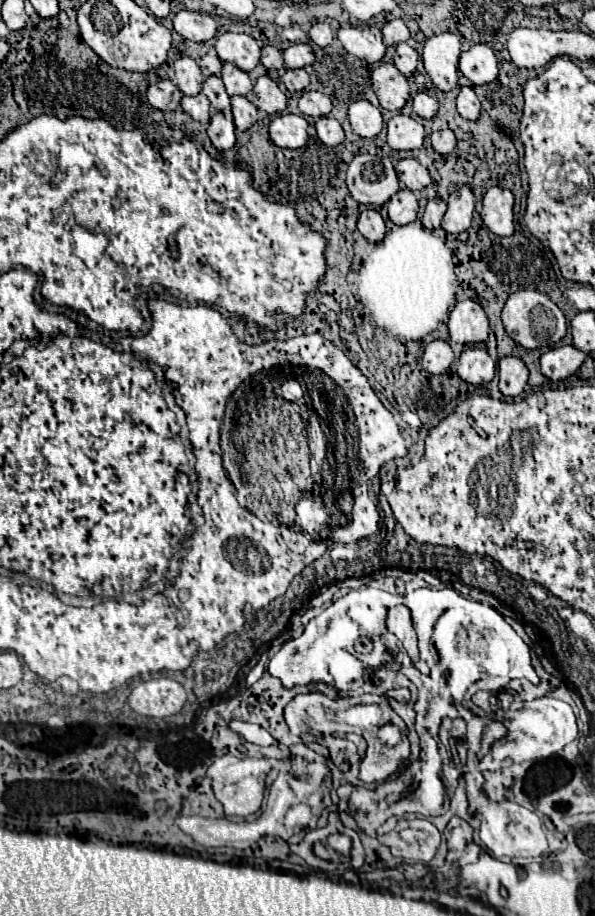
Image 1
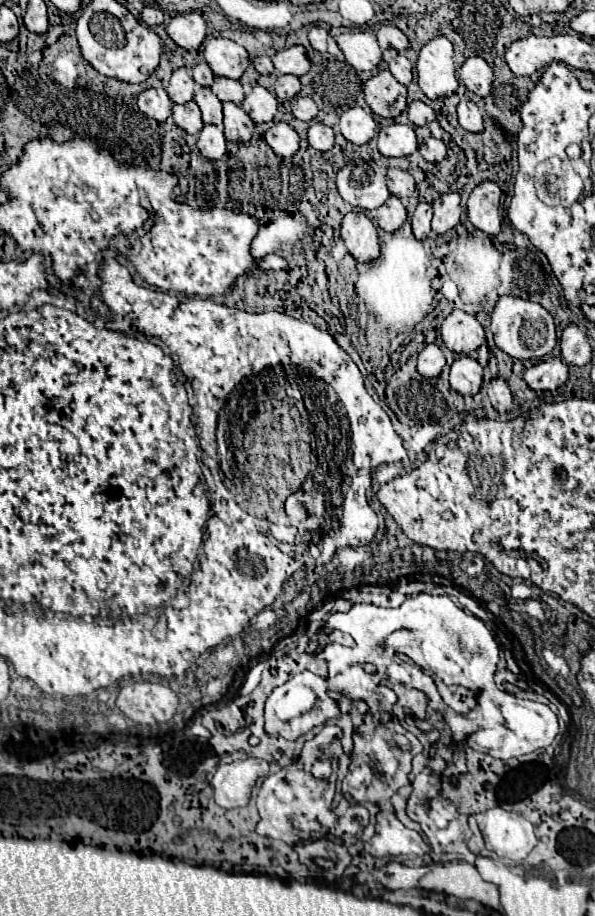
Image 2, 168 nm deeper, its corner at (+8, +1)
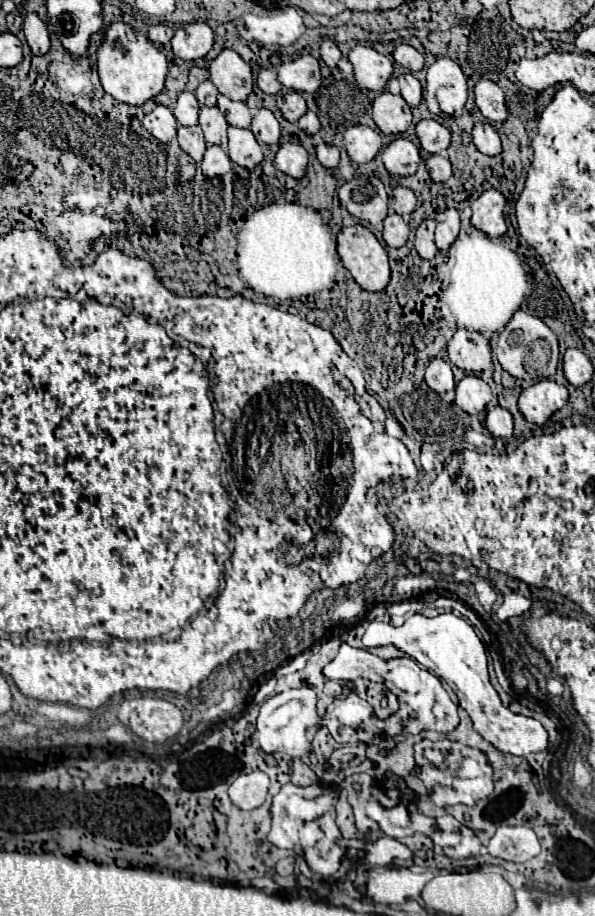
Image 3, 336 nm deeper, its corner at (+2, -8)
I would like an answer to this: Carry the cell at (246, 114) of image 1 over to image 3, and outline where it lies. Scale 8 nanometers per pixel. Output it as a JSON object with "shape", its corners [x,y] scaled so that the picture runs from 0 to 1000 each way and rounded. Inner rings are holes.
{"shape":[[[383,140],[383,170],[393,179],[427,183],[440,177],[440,159],[417,140]]]}

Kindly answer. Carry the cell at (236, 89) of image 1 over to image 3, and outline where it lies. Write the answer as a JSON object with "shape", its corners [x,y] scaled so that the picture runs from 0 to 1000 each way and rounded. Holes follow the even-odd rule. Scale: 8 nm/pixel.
{"shape":[[[366,105],[366,118],[373,120],[373,124],[380,127],[380,133],[387,138],[400,138],[400,140],[420,140],[420,131],[424,124],[413,116],[413,111],[393,111],[380,105]]]}

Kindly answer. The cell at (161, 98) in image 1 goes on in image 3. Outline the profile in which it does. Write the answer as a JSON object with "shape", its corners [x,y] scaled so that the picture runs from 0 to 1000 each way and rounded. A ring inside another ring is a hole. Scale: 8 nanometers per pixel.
{"shape":[[[266,116],[262,120],[255,120],[252,124],[242,127],[239,131],[239,138],[272,157],[286,157],[296,148],[296,140],[299,140],[299,133],[289,124],[286,118],[279,116]]]}

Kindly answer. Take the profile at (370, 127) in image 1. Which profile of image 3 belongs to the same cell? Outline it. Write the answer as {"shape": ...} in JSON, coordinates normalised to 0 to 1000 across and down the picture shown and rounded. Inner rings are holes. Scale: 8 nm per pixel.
{"shape":[[[592,138],[578,144],[578,159],[592,177],[622,177],[642,162],[642,151],[622,138]]]}

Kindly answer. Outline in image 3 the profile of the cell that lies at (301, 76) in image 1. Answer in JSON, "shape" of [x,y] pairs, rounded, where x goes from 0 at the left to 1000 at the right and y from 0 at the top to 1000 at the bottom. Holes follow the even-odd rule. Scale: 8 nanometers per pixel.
{"shape":[[[481,98],[477,103],[467,103],[464,114],[467,114],[467,120],[471,120],[474,129],[484,131],[484,133],[497,133],[514,122],[511,107],[494,98]]]}

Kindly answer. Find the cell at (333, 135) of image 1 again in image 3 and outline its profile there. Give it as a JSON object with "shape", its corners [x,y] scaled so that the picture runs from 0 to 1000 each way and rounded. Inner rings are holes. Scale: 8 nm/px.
{"shape":[[[534,157],[531,159],[531,168],[534,168],[534,177],[545,183],[565,183],[571,177],[571,166],[565,159],[551,159],[551,157]]]}

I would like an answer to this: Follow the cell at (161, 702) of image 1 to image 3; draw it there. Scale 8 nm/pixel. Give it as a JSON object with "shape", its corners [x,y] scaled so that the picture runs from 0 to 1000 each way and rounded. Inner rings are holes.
{"shape":[[[259,760],[208,764],[198,775],[198,786],[245,810],[279,810],[306,797],[306,777]]]}

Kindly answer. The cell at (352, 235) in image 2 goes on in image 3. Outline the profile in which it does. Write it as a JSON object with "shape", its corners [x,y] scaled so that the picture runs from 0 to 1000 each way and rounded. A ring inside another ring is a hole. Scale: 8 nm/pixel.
{"shape":[[[598,245],[568,253],[568,279],[605,314],[639,319],[655,308],[652,277],[632,258]]]}

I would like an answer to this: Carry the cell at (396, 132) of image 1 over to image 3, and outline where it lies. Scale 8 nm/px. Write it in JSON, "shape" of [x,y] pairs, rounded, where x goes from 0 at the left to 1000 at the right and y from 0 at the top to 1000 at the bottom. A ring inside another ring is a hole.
{"shape":[[[666,151],[642,164],[639,170],[655,192],[692,192],[709,177],[706,164],[686,151]]]}

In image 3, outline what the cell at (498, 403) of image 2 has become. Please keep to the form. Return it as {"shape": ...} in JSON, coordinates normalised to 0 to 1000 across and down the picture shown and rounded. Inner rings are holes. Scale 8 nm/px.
{"shape":[[[834,443],[827,448],[820,448],[817,454],[817,467],[830,478],[857,478],[861,476],[861,454],[854,448]]]}

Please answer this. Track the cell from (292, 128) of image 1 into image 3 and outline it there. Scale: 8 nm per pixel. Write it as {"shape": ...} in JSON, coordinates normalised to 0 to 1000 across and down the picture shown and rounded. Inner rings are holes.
{"shape":[[[474,157],[461,175],[464,183],[491,194],[508,194],[518,179],[518,168],[504,157]]]}

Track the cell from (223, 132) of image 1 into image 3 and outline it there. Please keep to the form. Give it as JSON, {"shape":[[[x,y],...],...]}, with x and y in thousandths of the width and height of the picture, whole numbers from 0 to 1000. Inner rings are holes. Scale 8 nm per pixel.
{"shape":[[[353,157],[346,168],[343,168],[343,175],[339,175],[336,183],[339,183],[343,192],[350,192],[350,194],[376,192],[376,190],[383,190],[390,186],[390,175],[370,159]]]}

